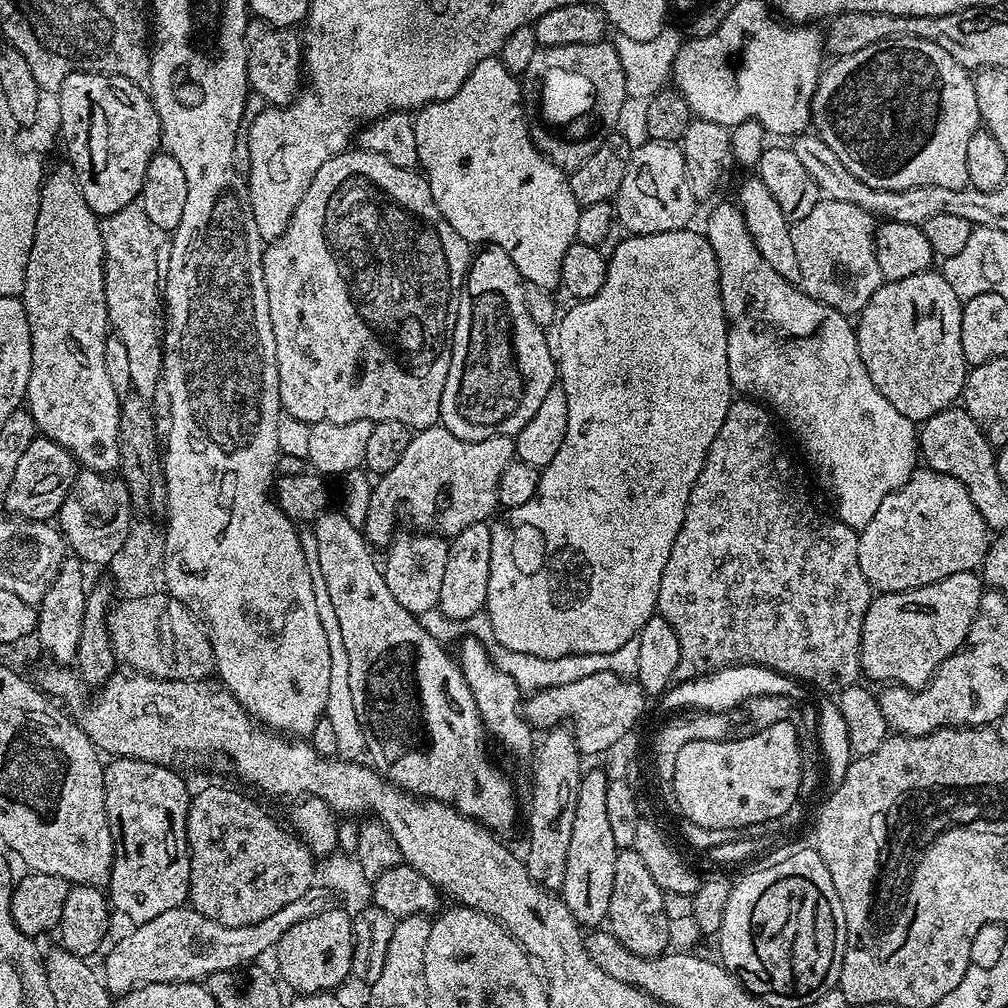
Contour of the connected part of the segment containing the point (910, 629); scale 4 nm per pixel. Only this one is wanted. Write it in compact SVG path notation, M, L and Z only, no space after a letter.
M971 571L950 574L938 582L914 590L873 595L862 626L861 673L872 680L881 680L881 685L884 686L899 686L913 690L924 688L932 681L942 662L946 662L946 658L950 658L967 644L970 626L978 614L980 599L985 591L981 577L975 571Z

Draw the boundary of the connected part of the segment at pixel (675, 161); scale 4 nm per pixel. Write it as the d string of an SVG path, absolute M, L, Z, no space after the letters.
M648 140L641 148L633 147L626 166L626 178L622 178L614 207L619 227L634 236L688 228L698 201L690 191L690 182L686 178L683 147L679 143L663 144L661 140Z

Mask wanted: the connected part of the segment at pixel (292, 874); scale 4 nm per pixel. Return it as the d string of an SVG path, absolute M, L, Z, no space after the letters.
M212 784L209 788L202 789L197 796L195 793L188 801L186 818L192 875L188 887L191 907L223 926L240 927L260 922L282 909L282 906L302 897L317 879L318 864L304 841L285 825L284 828L278 821L272 820L271 814L262 805L255 804L250 797L243 796L232 788Z

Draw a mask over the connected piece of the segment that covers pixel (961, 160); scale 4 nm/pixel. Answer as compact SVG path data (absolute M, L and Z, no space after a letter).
M909 36L874 42L872 46L865 46L862 50L858 50L858 54L833 59L820 73L820 81L812 99L810 120L820 140L834 150L837 158L850 174L854 174L855 178L860 179L867 186L886 191L906 191L912 187L965 187L968 184L966 149L970 146L972 135L981 127L978 98L974 94L974 79L969 69L954 62L954 58L950 58L950 54L942 50L942 46L934 46L934 42L926 42L926 38L910 38Z

